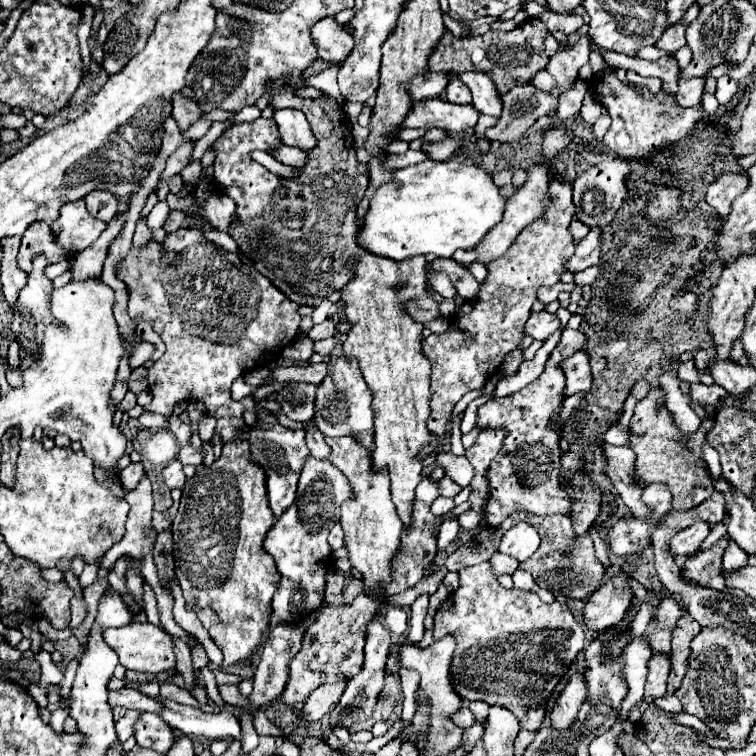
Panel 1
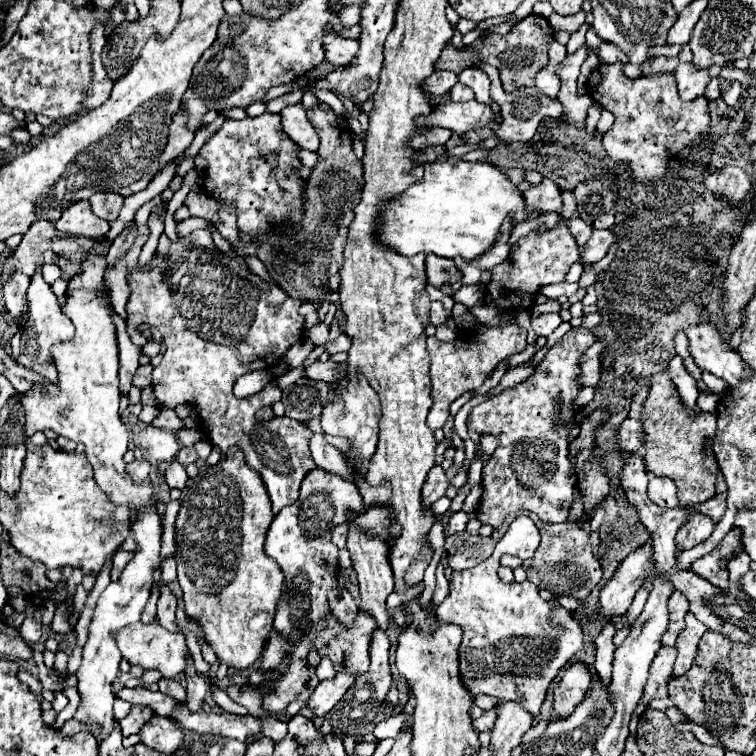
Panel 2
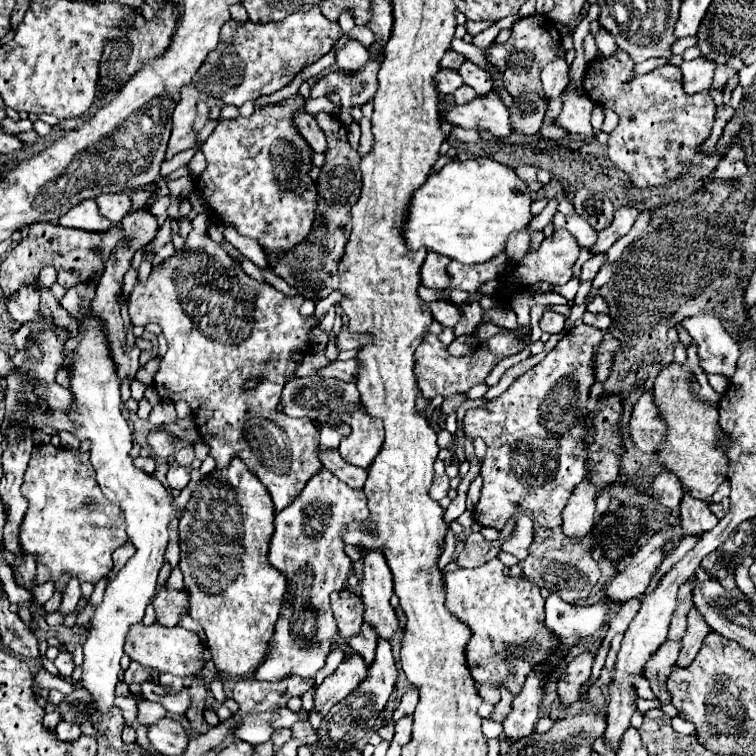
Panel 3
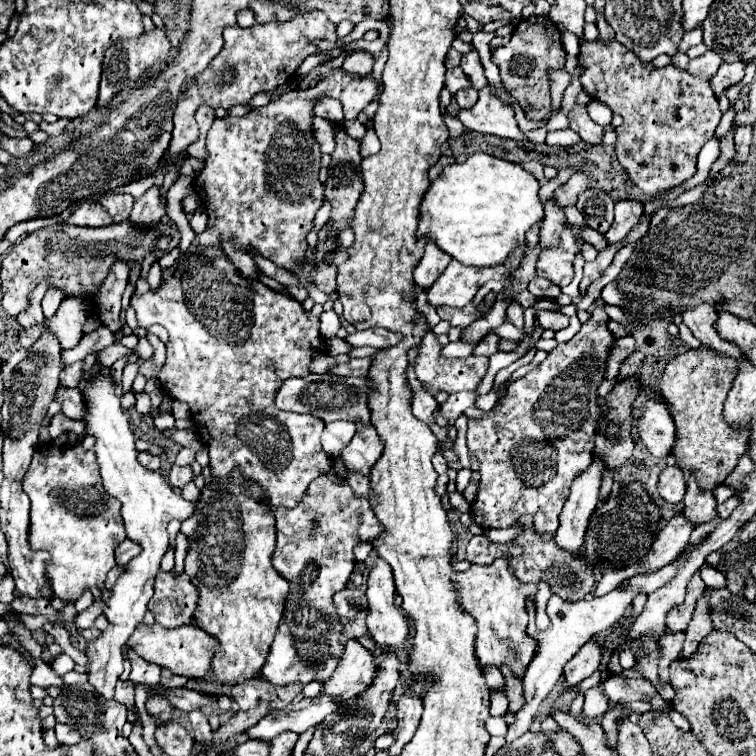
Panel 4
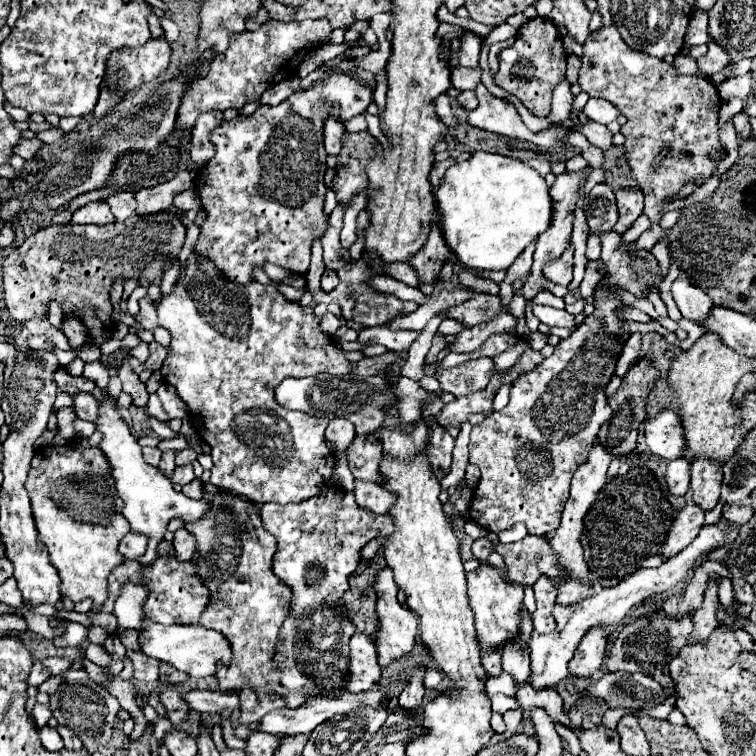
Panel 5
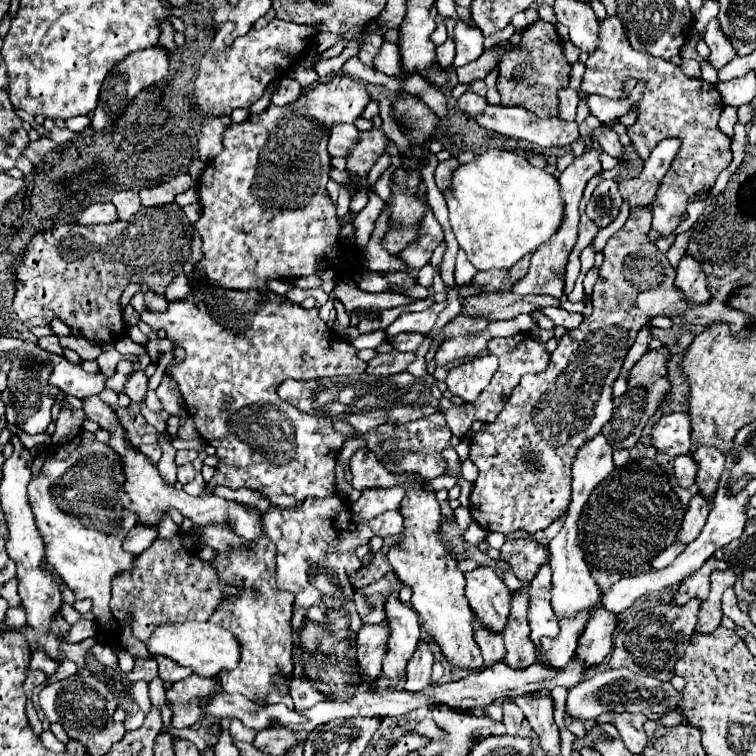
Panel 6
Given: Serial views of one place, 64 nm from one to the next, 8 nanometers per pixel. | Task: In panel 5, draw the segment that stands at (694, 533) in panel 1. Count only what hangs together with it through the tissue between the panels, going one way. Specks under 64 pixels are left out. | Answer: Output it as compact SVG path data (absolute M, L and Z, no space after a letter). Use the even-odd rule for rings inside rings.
M694 460L692 462L692 480L690 480L690 500L700 506L704 512L712 510L718 504L720 498L720 488L722 488L722 472L716 472L716 464L708 464L706 460Z

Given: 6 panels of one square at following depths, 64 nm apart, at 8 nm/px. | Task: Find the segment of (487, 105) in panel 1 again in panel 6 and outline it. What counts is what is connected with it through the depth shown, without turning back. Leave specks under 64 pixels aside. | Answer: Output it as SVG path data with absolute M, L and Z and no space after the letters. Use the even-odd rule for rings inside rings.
M444 20L448 26L450 38L456 42L456 58L454 58L454 68L464 66L468 62L474 62L482 56L482 32L474 26L468 26L464 22L456 20Z

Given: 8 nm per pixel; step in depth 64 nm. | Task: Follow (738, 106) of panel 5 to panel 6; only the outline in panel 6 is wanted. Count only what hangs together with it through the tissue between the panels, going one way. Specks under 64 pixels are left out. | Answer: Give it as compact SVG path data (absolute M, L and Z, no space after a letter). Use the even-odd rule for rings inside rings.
M724 106L722 114L720 114L720 122L718 122L718 128L728 134L728 136L734 136L734 124L736 124L736 106Z

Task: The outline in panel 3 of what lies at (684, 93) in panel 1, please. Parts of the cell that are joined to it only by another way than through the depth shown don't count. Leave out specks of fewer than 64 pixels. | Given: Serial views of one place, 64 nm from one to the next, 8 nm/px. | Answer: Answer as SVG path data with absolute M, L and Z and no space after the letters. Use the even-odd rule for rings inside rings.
M696 58L692 62L682 62L680 72L682 72L682 84L686 94L696 94L704 92L712 86L712 74L714 74L716 64L712 60Z

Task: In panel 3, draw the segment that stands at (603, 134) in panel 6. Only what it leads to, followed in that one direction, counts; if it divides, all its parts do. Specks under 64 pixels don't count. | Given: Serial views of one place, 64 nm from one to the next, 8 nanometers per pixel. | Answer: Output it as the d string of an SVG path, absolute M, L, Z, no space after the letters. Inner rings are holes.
M572 80L568 82L568 88L562 94L562 112L558 118L544 118L546 126L560 126L570 134L582 134L582 136L594 136L592 134L592 124L590 124L590 114L592 114L592 100L586 96L580 96L576 88L572 88Z

